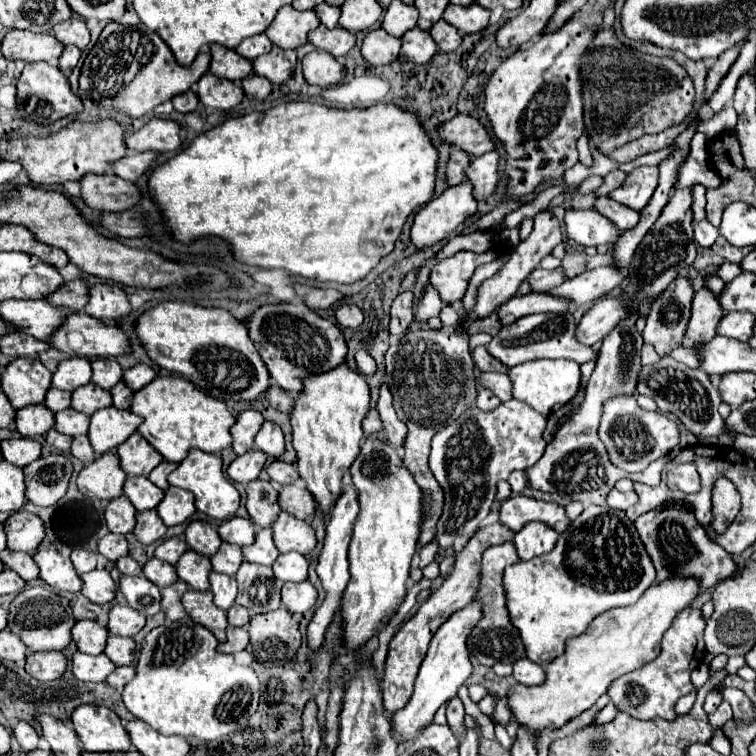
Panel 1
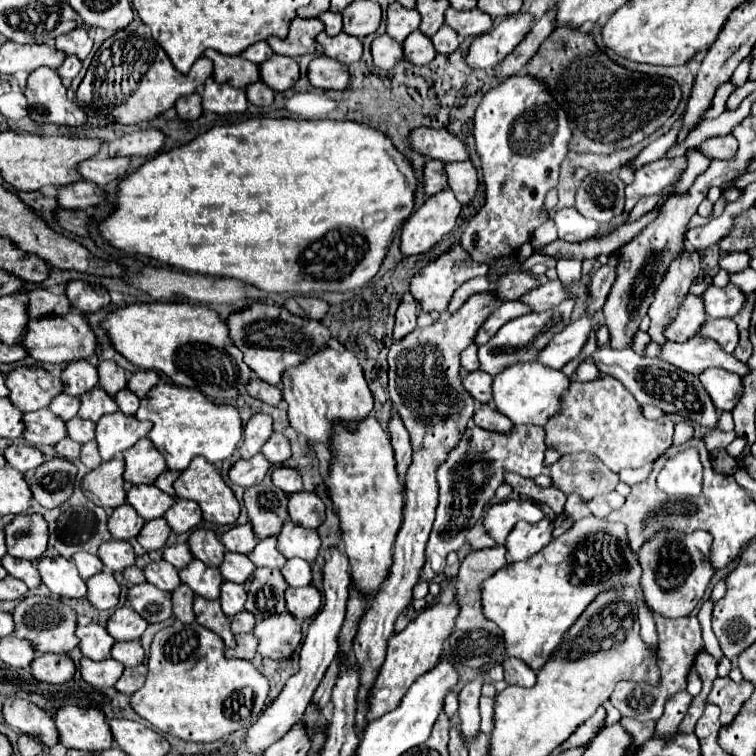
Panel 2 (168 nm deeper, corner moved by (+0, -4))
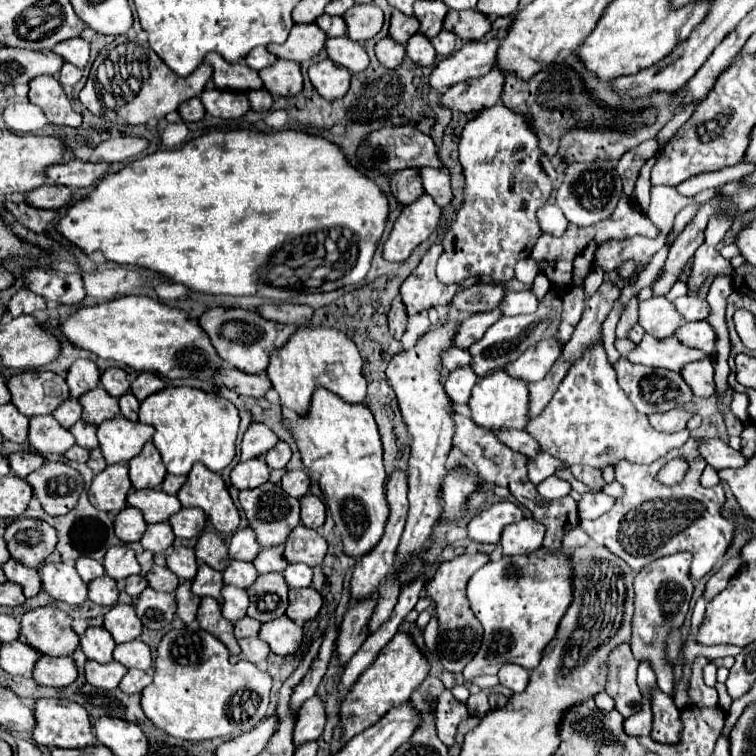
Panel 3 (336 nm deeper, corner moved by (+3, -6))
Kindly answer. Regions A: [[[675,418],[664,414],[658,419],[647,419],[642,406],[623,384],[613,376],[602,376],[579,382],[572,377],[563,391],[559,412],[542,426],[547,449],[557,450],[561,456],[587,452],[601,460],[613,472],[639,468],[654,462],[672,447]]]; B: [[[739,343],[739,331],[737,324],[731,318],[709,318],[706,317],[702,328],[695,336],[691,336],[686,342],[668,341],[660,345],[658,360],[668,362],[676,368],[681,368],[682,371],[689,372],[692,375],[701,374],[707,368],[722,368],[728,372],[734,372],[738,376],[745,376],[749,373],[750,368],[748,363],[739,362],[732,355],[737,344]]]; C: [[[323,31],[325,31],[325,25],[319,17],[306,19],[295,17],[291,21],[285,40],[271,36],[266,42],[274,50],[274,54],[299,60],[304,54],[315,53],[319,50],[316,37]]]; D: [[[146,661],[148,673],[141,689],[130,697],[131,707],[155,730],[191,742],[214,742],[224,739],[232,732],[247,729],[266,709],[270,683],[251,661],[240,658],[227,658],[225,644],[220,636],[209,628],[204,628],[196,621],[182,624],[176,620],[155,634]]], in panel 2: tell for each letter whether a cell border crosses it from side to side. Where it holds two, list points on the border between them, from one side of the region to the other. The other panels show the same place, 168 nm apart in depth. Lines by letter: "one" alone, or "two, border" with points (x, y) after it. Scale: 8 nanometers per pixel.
A: one
B: two, border (697, 333), (712, 339), (722, 349), (731, 353)
C: one
D: one

